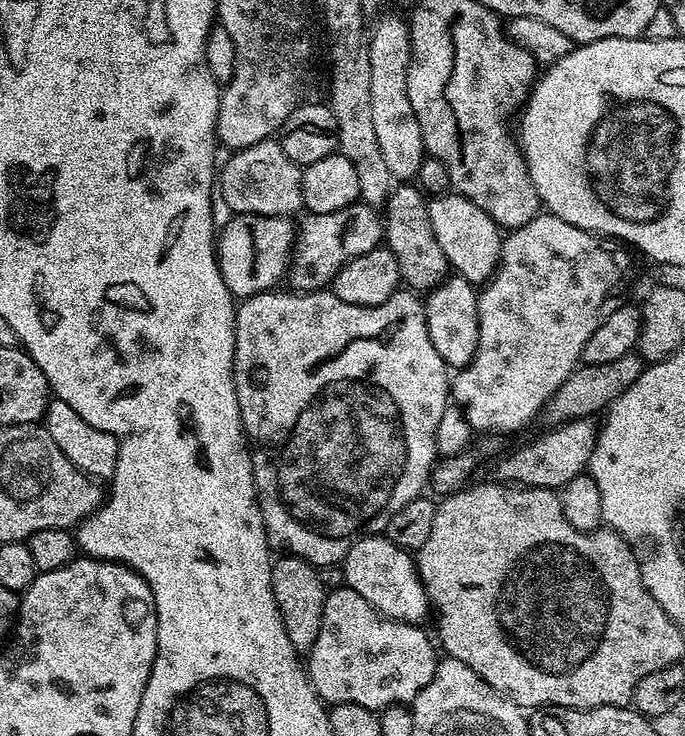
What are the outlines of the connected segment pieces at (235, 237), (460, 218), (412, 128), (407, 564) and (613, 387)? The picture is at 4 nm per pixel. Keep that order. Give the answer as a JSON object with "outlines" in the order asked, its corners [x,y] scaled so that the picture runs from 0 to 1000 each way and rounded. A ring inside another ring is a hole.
{"outlines":[[[[346,289],[328,303],[315,323],[315,348],[330,391],[340,404],[356,406],[399,393],[423,361],[431,330],[431,306],[422,295]]],[[[664,264],[632,265],[625,272],[628,285],[628,307],[634,307],[634,323],[639,323],[639,334],[645,334],[645,345],[651,345],[655,365],[664,374],[680,378],[691,389],[705,389],[718,376],[730,360],[730,334],[733,311],[723,304],[704,285],[704,280],[692,280],[679,266]]],[[[578,16],[550,20],[537,45],[537,83],[540,84],[540,156],[558,216],[580,246],[596,247],[612,236],[622,213],[616,177],[604,160],[596,126],[596,91],[601,83],[601,39],[597,29]]],[[[565,727],[531,728],[517,736],[517,742],[511,742],[499,762],[499,788],[507,798],[528,807],[528,813],[534,813],[534,818],[540,818],[540,823],[550,826],[559,837],[612,849],[620,846],[623,837],[626,841],[625,808],[613,781],[607,779],[603,751],[569,736]]],[[[924,476],[908,481],[908,486],[896,486],[896,492],[879,492],[877,495],[848,493],[815,524],[815,530],[800,543],[797,565],[806,569],[807,577],[820,576],[825,571],[850,571],[869,567],[880,561],[901,543],[931,514],[940,507],[943,490],[933,477]]]]}

